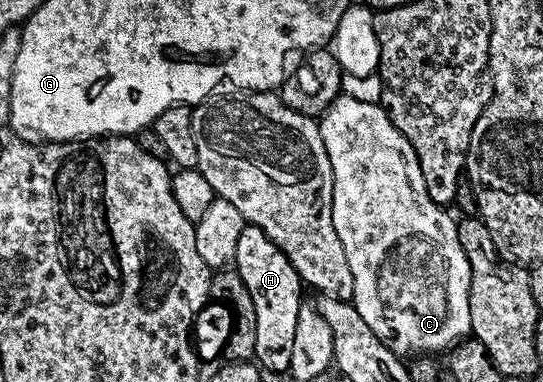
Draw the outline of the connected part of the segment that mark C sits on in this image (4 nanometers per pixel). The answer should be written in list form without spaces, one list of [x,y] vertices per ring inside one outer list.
[[[342,94],[321,115],[318,122],[320,136],[324,140],[324,148],[328,152],[328,160],[332,160],[332,176],[334,191],[332,192],[332,224],[336,228],[336,236],[340,236],[340,244],[346,253],[346,263],[354,277],[353,303],[356,312],[364,319],[364,324],[376,332],[376,336],[399,356],[434,356],[445,352],[451,346],[463,341],[470,334],[470,265],[468,256],[464,256],[464,248],[460,248],[458,223],[446,215],[447,211],[438,206],[432,196],[428,196],[428,188],[424,188],[424,176],[420,172],[420,160],[416,160],[416,152],[412,144],[402,133],[390,123],[390,117],[379,103],[352,100],[352,96]]]

